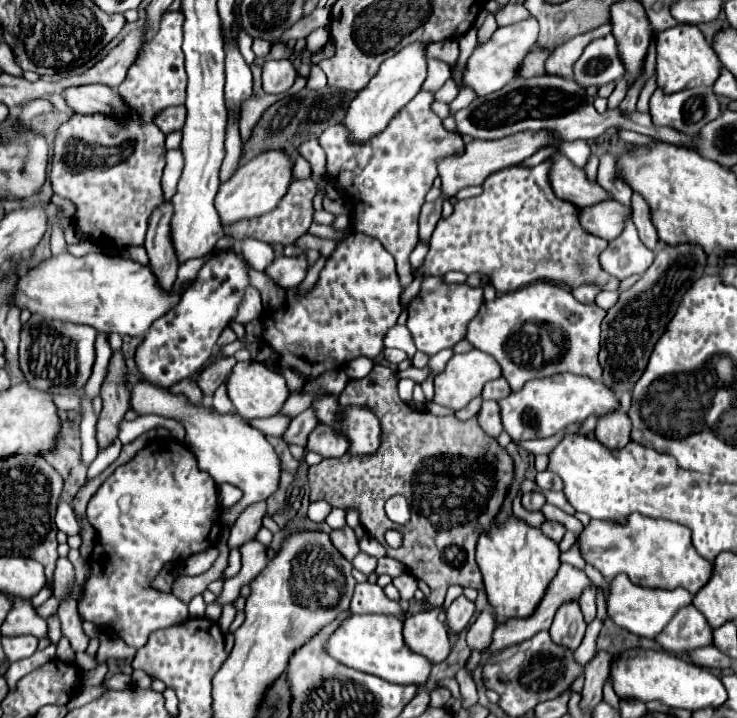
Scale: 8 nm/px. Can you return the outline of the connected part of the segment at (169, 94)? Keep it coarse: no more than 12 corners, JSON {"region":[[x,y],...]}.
{"region":[[183,16],[159,32],[129,68],[121,98],[145,121],[185,105]]}

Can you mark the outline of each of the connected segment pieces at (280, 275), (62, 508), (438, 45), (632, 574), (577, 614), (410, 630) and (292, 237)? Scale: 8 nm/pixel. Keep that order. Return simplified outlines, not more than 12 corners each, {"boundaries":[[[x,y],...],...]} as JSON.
{"boundaries":[[[305,254],[273,260],[265,274],[285,290],[307,276]],[[59,502],[55,522],[61,532],[75,536],[81,526],[71,504]],[[443,40],[429,46],[429,58],[455,64],[459,56],[457,40]],[[629,516],[579,536],[587,564],[607,580],[693,596],[713,564],[689,530]],[[563,604],[551,624],[555,644],[577,650],[585,636],[579,604]],[[437,610],[411,614],[403,622],[407,648],[431,664],[451,652]],[[295,180],[281,204],[223,226],[235,240],[295,244],[313,218],[315,180]]]}

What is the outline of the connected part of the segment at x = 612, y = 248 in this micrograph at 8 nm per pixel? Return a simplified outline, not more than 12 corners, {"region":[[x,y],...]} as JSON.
{"region":[[629,214],[601,254],[617,280],[643,274],[655,254],[641,244]]}

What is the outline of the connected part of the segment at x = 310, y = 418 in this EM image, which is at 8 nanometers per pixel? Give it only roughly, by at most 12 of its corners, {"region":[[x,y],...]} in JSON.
{"region":[[313,408],[295,416],[283,434],[287,444],[305,448],[317,426]]}

